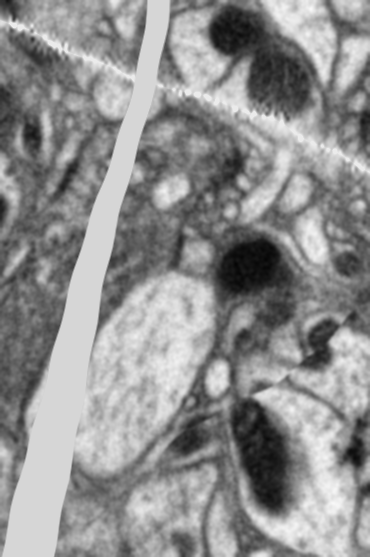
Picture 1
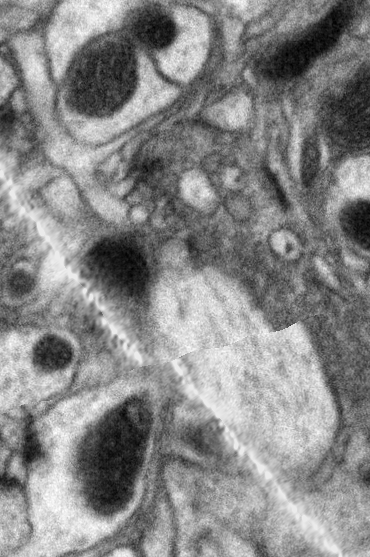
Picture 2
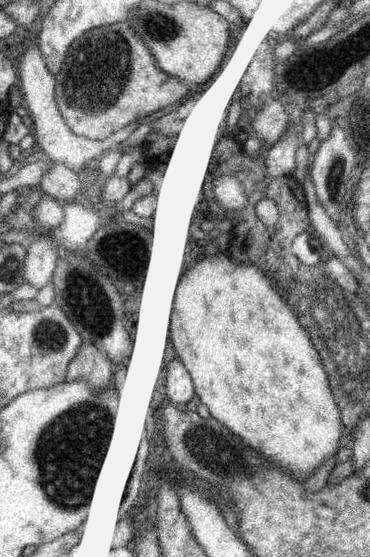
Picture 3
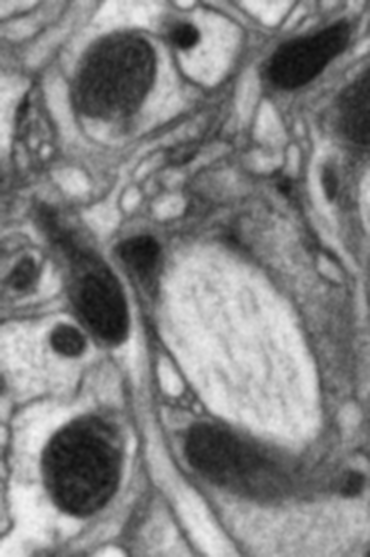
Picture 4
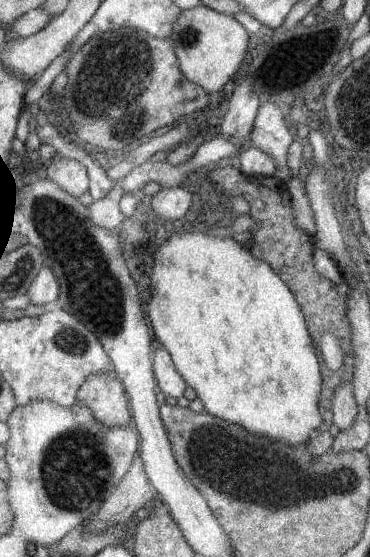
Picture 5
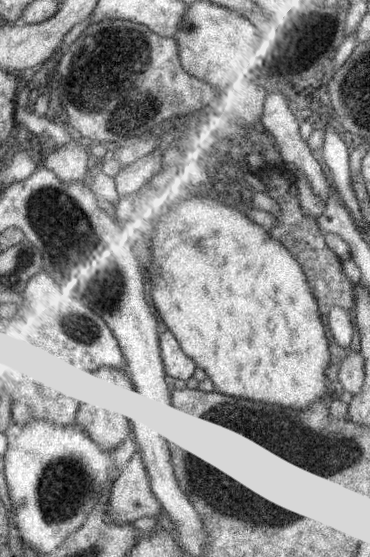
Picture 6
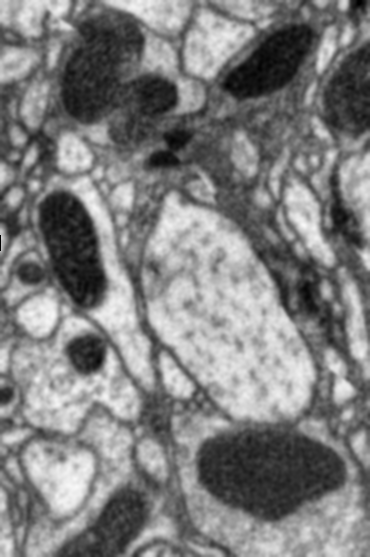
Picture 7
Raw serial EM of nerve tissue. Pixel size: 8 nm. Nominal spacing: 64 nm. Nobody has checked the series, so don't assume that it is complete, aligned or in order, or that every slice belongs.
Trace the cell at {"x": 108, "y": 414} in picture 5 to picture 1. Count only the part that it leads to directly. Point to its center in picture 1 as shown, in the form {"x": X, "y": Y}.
{"x": 285, "y": 342}

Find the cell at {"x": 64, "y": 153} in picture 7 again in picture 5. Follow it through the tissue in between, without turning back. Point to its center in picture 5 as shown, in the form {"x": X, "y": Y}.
{"x": 71, "y": 175}

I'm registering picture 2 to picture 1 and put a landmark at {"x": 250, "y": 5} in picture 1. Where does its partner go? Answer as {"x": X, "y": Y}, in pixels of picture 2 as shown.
{"x": 137, "y": 2}

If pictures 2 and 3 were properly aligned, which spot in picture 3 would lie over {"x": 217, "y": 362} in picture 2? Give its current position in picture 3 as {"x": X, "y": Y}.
{"x": 213, "y": 374}

